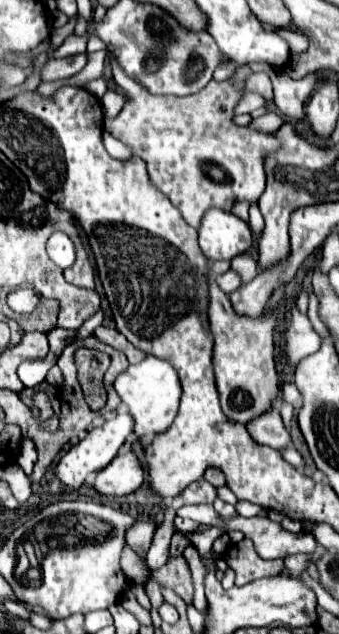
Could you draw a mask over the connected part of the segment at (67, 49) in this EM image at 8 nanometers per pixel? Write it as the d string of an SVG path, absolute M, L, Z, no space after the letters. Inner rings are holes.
M89 33L85 37L77 37L77 35L67 37L63 41L63 45L59 45L55 51L49 53L49 59L63 59L63 57L71 57L71 55L77 55L77 53L85 53L87 39L89 39Z

